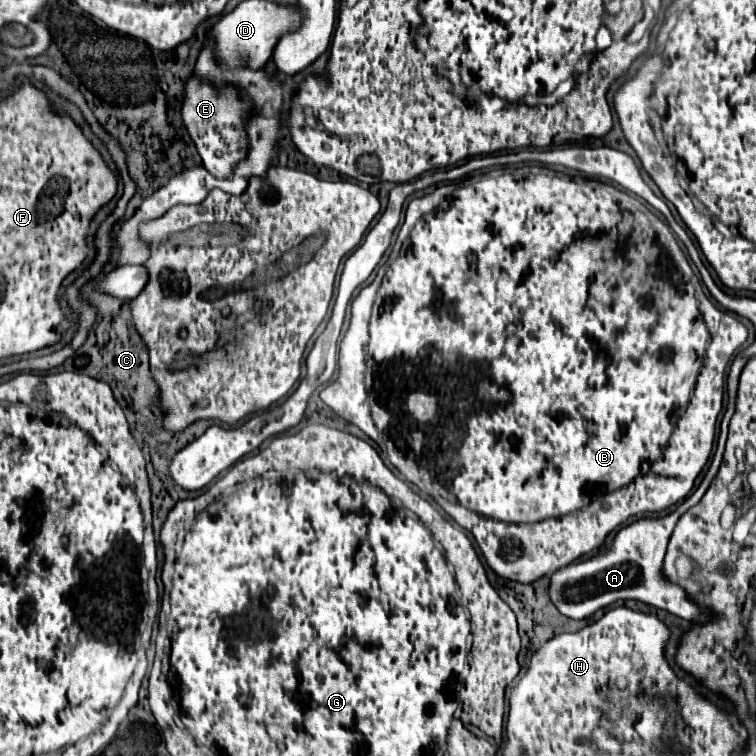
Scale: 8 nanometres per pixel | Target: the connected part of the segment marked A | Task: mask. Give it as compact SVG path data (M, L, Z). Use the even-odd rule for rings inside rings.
M737 360L737 364L731 364L731 370L729 370L726 379L726 393L729 399L720 424L716 452L712 456L714 460L711 461L710 467L697 490L684 500L683 504L679 504L673 512L669 512L665 516L657 516L657 518L639 518L639 520L631 522L629 526L621 528L617 532L609 552L605 552L601 556L595 556L595 558L589 558L585 562L575 562L575 564L555 572L551 576L549 594L551 594L553 604L559 608L559 612L563 612L565 616L569 616L573 620L581 620L581 618L589 618L595 610L605 608L605 606L609 606L609 604L613 604L617 600L641 600L645 604L667 610L667 612L675 614L675 616L679 616L683 620L689 620L689 622L693 622L693 620L695 622L705 622L711 616L707 610L701 610L699 606L695 606L687 598L685 590L681 590L675 584L669 584L665 580L663 572L661 572L661 566L663 566L665 550L667 550L667 544L669 544L669 538L671 538L671 532L673 532L677 520L701 500L718 473L723 459L730 420L735 412L741 370L743 370L743 366L739 364L739 360Z

